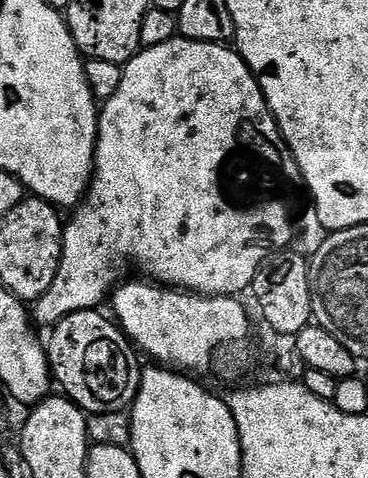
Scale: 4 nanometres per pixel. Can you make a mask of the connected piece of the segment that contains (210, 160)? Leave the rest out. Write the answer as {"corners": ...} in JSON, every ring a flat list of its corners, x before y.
{"corners":[[175,38,168,42,160,42,160,46,152,46,151,48,142,48,136,55,129,60,123,67,122,77,120,78,120,90,116,90,116,94,112,94,110,100,105,101,101,105,100,115,98,118,98,145,94,151,94,175,90,182,90,187,85,196,82,198,81,204,73,209,71,220,65,221,62,230,62,257,60,258,60,266,56,270,56,278,52,282,52,286,48,286,48,290,40,297,39,300,33,301,32,316,39,325,47,324,53,326,58,324,66,316,71,316,77,312,89,312,97,309,98,304,107,303,108,297,118,287,123,279,122,271,125,270,126,264,135,264,142,272,147,272,151,281,157,282,163,286,169,286,179,290,185,290,200,296,232,296,237,297,238,292,242,292,253,285,256,274,261,270,262,265,274,255,275,252,284,252,291,247,290,244,294,240,294,219,298,216,298,207,302,204,302,196,304,200,304,181,302,179,302,171,296,162,296,158,290,153,290,148,286,145,286,140,282,136,281,130,278,128,276,118,272,114,272,110,268,106,268,102,264,98,264,94,260,90,258,80,250,73,250,68,243,62,241,56,233,47,224,44,205,44,204,42,196,42,195,40,187,40,185,38]]}

